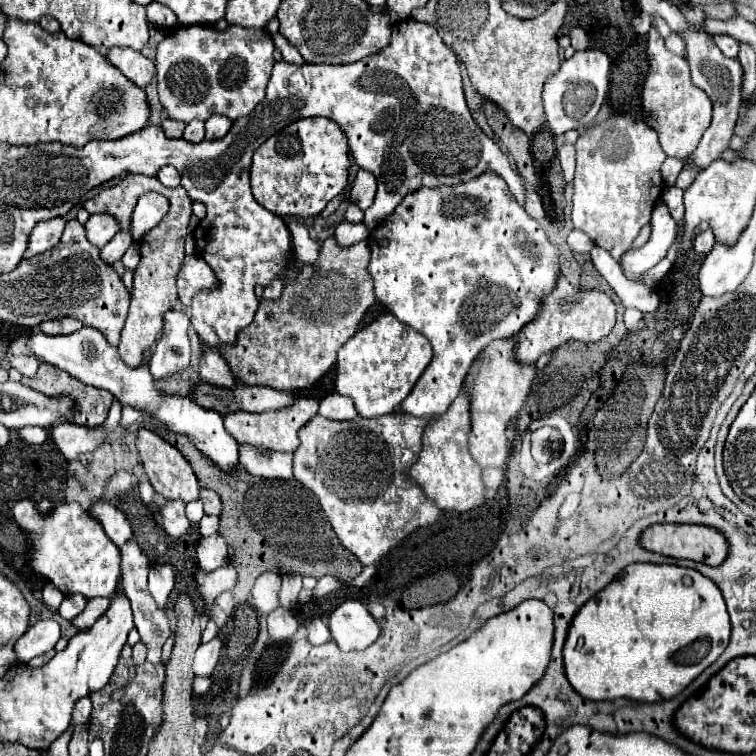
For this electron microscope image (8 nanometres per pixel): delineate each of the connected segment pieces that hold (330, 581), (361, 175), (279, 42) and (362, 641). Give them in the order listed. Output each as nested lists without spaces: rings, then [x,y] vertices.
[[[324,576],[318,580],[316,588],[314,588],[314,598],[322,598],[322,594],[330,594],[330,592],[336,592],[342,584],[334,578],[334,576]]]
[[[358,170],[356,178],[354,178],[354,186],[352,186],[352,202],[356,206],[360,206],[362,210],[370,208],[374,202],[374,194],[376,194],[376,178],[366,172],[366,170]]]
[[[274,34],[272,36],[274,38],[274,44],[276,44],[276,48],[282,52],[282,58],[286,60],[286,62],[290,62],[290,64],[304,64],[304,58],[300,56],[300,52],[292,46],[292,44],[288,44],[280,34]]]
[[[346,600],[330,614],[330,632],[338,648],[350,652],[368,648],[380,636],[380,626],[362,602]]]

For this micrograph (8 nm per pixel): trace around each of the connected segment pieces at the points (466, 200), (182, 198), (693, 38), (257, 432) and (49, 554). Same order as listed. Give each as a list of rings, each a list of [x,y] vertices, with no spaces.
[[[494,172],[456,186],[422,186],[422,190],[414,190],[414,194],[404,196],[396,210],[374,228],[368,244],[372,250],[368,270],[374,278],[376,298],[400,322],[424,334],[434,350],[432,362],[420,376],[420,382],[416,382],[416,390],[400,404],[400,410],[412,416],[444,414],[458,396],[480,350],[492,340],[516,334],[524,324],[534,320],[540,312],[542,298],[552,290],[560,274],[558,248],[550,244],[540,224],[516,204],[506,182]]]
[[[128,174],[124,180],[120,180],[112,188],[100,190],[100,194],[146,194],[146,192],[158,192],[168,196],[170,200],[170,210],[162,218],[162,222],[152,228],[152,232],[144,234],[138,242],[140,248],[140,264],[134,272],[134,292],[132,292],[132,302],[130,302],[130,312],[122,330],[122,338],[118,344],[120,358],[126,362],[126,366],[140,366],[144,350],[152,348],[154,342],[158,340],[162,332],[162,314],[172,310],[178,300],[176,292],[176,274],[180,270],[180,264],[184,260],[184,240],[186,240],[186,228],[192,216],[192,200],[186,194],[182,186],[178,188],[166,188],[158,182],[158,178],[142,176],[142,174]]]
[[[692,2],[690,6],[686,4],[686,8],[682,8],[682,10],[684,10],[688,22],[692,24],[692,28],[682,34],[684,40],[686,40],[686,58],[688,58],[688,64],[690,64],[690,70],[692,70],[692,82],[698,88],[702,88],[710,96],[710,100],[714,104],[714,116],[712,116],[710,128],[704,132],[696,152],[684,160],[686,166],[690,166],[696,172],[700,172],[710,162],[714,162],[720,156],[722,150],[728,148],[728,142],[730,142],[730,138],[734,134],[734,126],[736,126],[736,120],[738,120],[738,110],[740,110],[740,104],[742,104],[742,94],[740,92],[742,92],[742,74],[744,74],[744,70],[740,66],[738,58],[726,58],[718,50],[718,46],[714,46],[712,38],[696,28],[696,24],[704,22],[704,18],[706,18],[702,4]]]
[[[298,396],[292,406],[280,408],[280,410],[268,410],[262,414],[250,414],[250,412],[236,412],[224,416],[224,426],[226,430],[240,442],[264,450],[276,450],[276,452],[296,452],[300,446],[298,440],[298,430],[310,422],[318,414],[318,400],[316,398],[306,398]]]
[[[32,500],[14,504],[14,520],[30,538],[28,564],[34,574],[52,582],[64,596],[82,594],[84,598],[112,596],[120,584],[120,550],[104,534],[100,522],[92,518],[78,502],[62,502],[50,514],[40,514]]]

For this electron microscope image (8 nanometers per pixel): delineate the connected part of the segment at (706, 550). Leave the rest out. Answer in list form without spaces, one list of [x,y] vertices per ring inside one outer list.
[[[656,524],[642,532],[640,546],[646,546],[650,552],[658,552],[672,558],[684,558],[694,562],[704,562],[708,566],[720,566],[728,556],[728,542],[726,538],[710,526],[696,526],[696,524]]]

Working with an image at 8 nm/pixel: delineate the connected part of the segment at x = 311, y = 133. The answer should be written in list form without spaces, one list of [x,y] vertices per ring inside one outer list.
[[[302,118],[302,120],[286,126],[278,134],[270,136],[254,152],[254,160],[250,166],[250,186],[252,186],[252,194],[254,194],[256,202],[262,204],[272,214],[308,218],[308,216],[320,214],[324,210],[324,206],[346,188],[348,168],[350,168],[348,144],[346,144],[346,136],[338,128],[338,124],[328,118]]]

